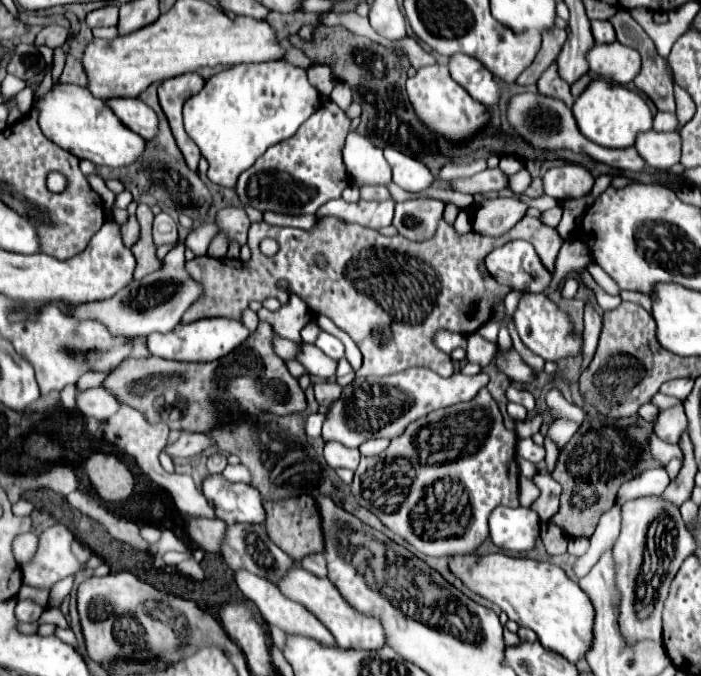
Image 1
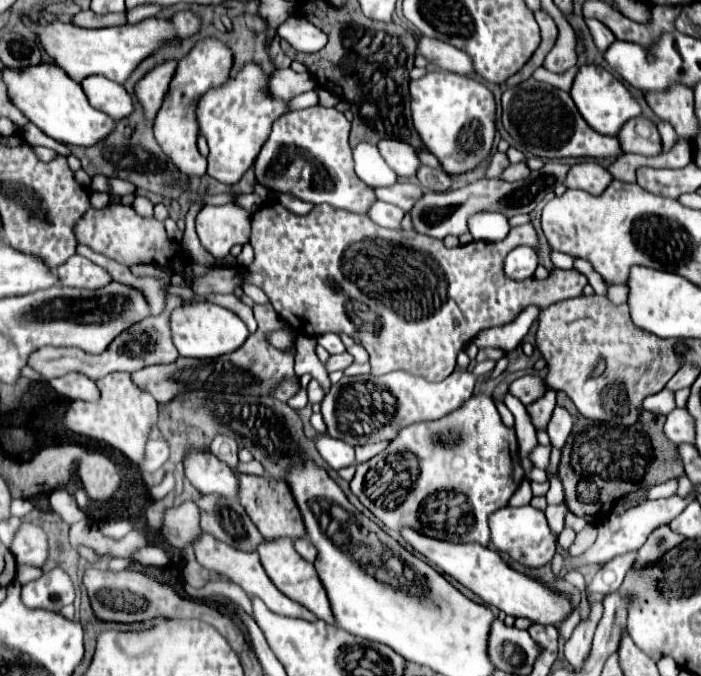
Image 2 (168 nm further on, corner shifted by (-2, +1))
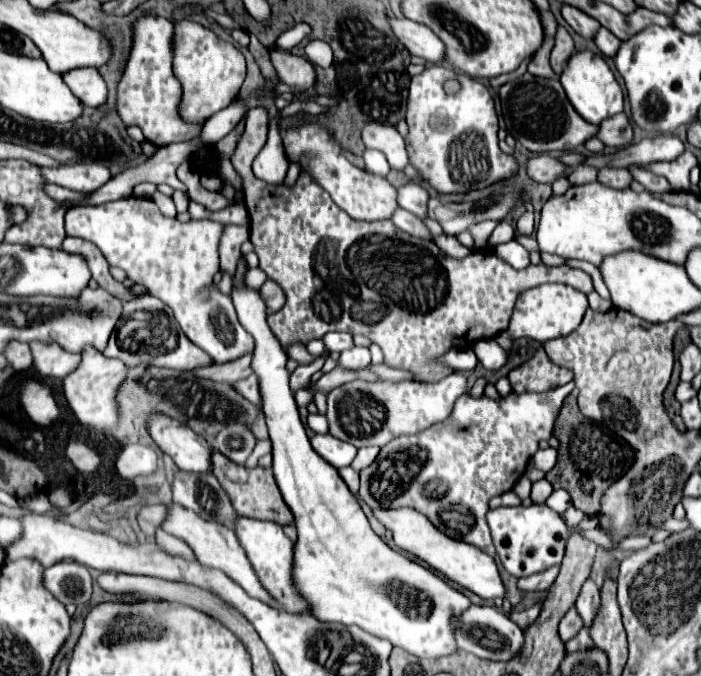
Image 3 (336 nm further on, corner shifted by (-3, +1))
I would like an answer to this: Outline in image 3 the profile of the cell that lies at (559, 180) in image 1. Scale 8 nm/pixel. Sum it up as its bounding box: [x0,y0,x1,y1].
[598,167,632,189]

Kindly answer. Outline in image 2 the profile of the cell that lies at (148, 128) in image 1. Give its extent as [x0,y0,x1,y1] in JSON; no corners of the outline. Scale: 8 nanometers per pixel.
[83,77,133,121]

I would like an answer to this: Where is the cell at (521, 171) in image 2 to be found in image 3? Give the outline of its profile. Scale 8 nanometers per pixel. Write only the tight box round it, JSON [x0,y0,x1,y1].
[526,155,564,183]

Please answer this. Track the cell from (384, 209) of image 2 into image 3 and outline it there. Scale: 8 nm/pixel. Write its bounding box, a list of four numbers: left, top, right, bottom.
[390,207,432,239]

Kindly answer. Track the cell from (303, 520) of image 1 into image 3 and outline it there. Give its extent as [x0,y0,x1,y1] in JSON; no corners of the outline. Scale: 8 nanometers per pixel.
[212,451,294,527]

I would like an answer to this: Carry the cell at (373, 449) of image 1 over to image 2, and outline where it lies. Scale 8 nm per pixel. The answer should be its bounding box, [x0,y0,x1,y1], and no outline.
[355,443,387,463]

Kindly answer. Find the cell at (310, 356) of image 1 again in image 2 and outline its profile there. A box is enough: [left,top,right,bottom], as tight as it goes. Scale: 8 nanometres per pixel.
[327,351,353,371]

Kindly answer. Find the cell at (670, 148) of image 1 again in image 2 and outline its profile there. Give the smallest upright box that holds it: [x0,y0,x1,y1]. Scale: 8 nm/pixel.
[617,117,661,155]

